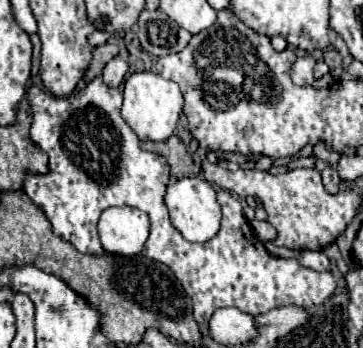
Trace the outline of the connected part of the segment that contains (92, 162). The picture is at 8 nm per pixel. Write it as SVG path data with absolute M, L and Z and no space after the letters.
M94 77L82 91L70 93L68 97L56 97L48 91L38 89L36 85L28 87L28 103L32 111L32 127L30 127L30 137L32 141L48 153L48 173L38 175L32 171L26 171L24 175L24 193L30 197L30 201L44 211L48 221L52 223L52 229L58 237L70 241L80 253L90 253L90 255L100 255L104 249L100 245L98 237L98 217L104 209L108 207L118 207L118 205L130 205L138 207L148 213L150 217L150 239L144 245L142 255L154 261L160 261L168 265L176 279L182 283L184 291L192 297L194 303L194 319L200 323L204 329L216 309L222 307L236 307L248 315L258 315L266 313L274 307L314 307L322 305L334 291L336 291L336 281L330 271L312 271L302 267L296 259L280 259L272 257L264 243L254 235L252 227L248 225L242 205L236 197L232 197L230 191L216 189L220 207L224 211L222 215L222 227L220 231L206 243L190 243L186 241L170 223L168 219L168 209L164 205L164 193L168 185L168 163L162 155L142 151L140 149L140 139L136 133L128 127L128 123L120 115L122 107L122 93L118 89L112 89L104 85L102 77Z

